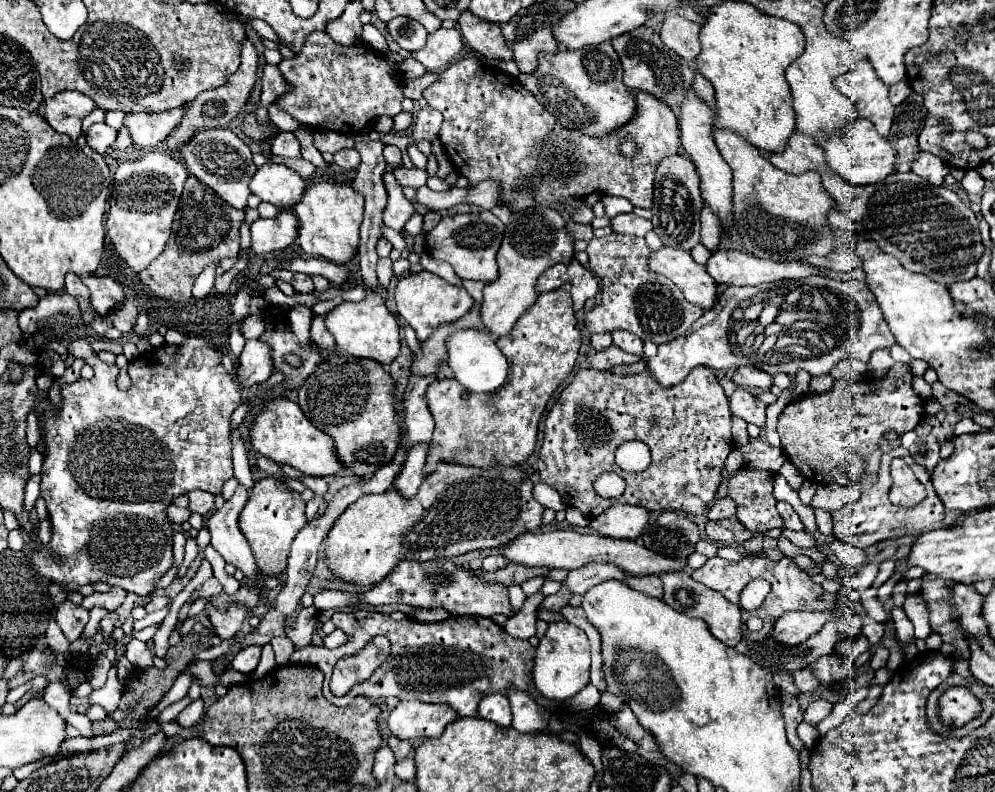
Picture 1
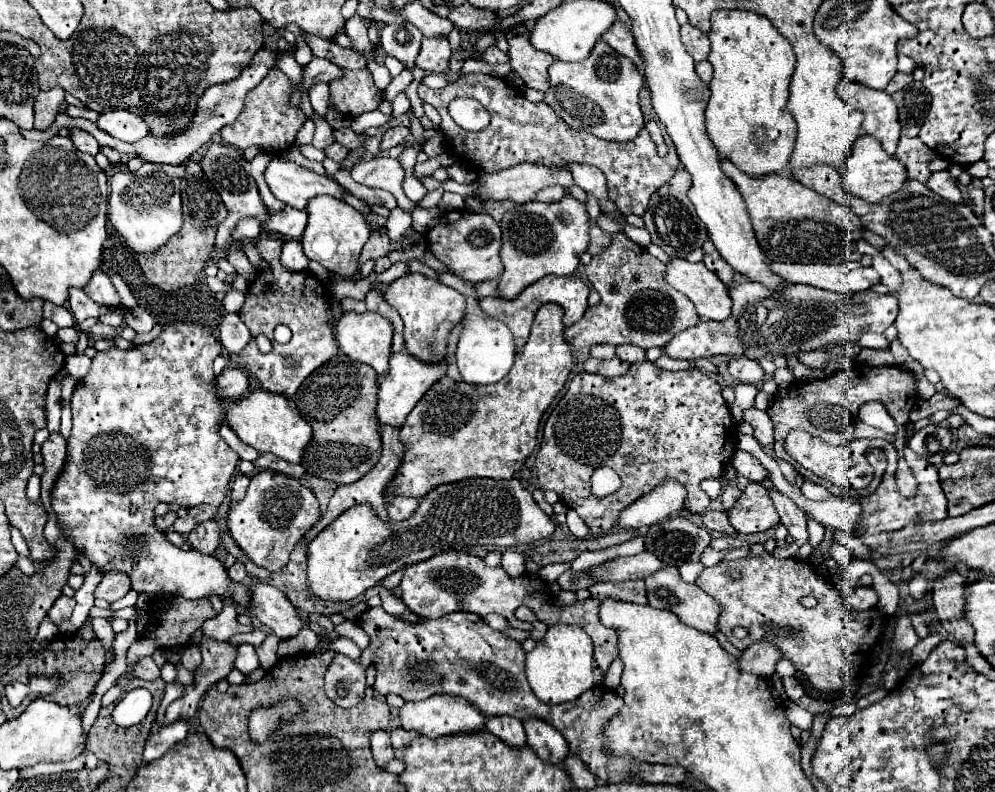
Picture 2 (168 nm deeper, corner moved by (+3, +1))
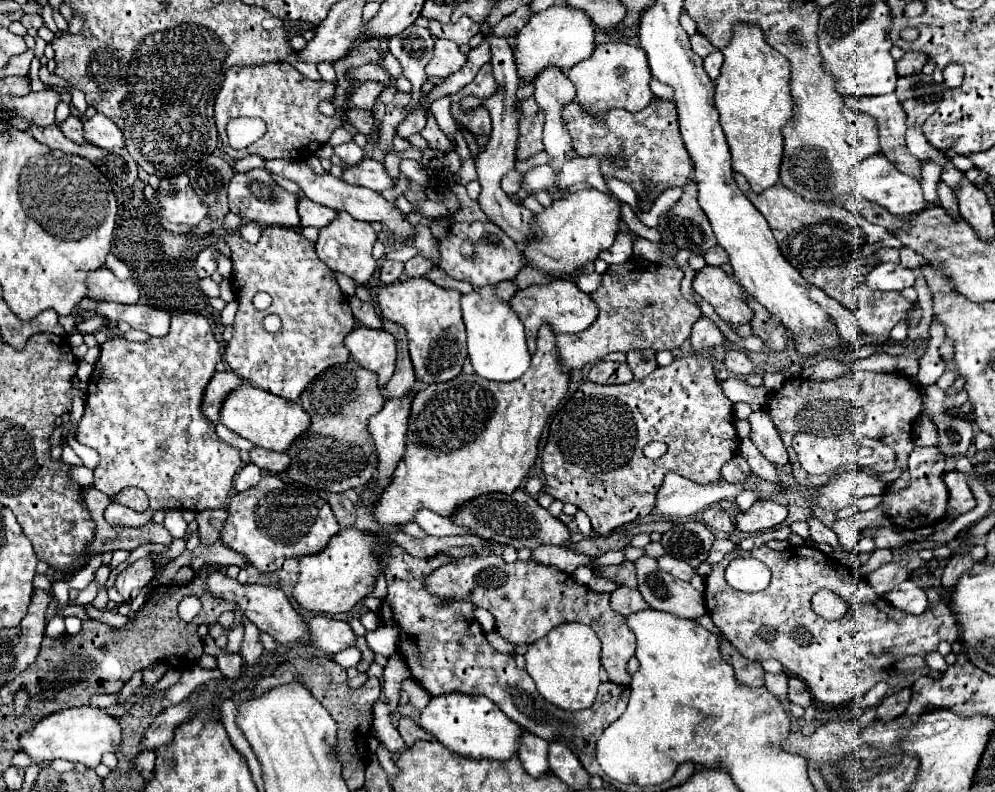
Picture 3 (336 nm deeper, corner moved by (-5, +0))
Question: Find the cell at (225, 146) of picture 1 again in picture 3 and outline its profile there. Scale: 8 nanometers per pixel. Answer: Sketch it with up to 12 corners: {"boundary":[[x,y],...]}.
{"boundary":[[265,168],[235,174],[229,208],[245,222],[299,226],[297,202]]}

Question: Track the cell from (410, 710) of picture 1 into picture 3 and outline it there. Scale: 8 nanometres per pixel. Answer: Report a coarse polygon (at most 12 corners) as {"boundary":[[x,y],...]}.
{"boundary":[[431,698],[419,724],[467,758],[509,760],[525,732],[489,698]]}

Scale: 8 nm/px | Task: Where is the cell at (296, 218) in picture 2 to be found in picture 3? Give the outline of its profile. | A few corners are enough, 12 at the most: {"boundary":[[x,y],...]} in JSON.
{"boundary":[[299,200],[301,226],[323,228],[337,212],[307,200]]}

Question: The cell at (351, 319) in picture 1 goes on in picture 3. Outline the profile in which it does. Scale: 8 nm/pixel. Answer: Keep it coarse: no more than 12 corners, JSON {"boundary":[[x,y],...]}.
{"boundary":[[355,328],[345,348],[383,388],[395,370],[395,338]]}

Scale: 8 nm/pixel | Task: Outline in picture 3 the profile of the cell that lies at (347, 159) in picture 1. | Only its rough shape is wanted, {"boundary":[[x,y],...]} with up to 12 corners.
{"boundary":[[355,142],[335,148],[335,154],[353,166],[363,160],[363,150]]}

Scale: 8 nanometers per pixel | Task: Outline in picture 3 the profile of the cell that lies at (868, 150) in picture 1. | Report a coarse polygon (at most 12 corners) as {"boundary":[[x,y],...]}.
{"boundary":[[885,156],[855,170],[853,192],[909,218],[927,208],[921,184]]}

